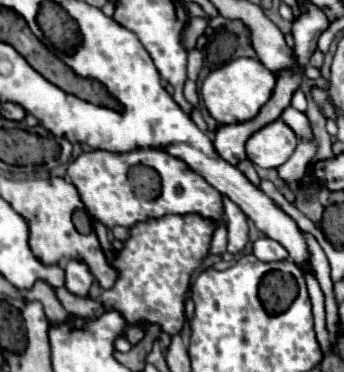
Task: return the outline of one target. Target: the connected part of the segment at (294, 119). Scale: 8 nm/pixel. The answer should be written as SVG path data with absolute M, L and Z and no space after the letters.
M289 106L289 108L283 110L281 120L283 120L283 122L285 122L293 132L295 132L295 136L297 136L299 140L313 140L313 138L315 138L307 114L295 110L293 106Z

